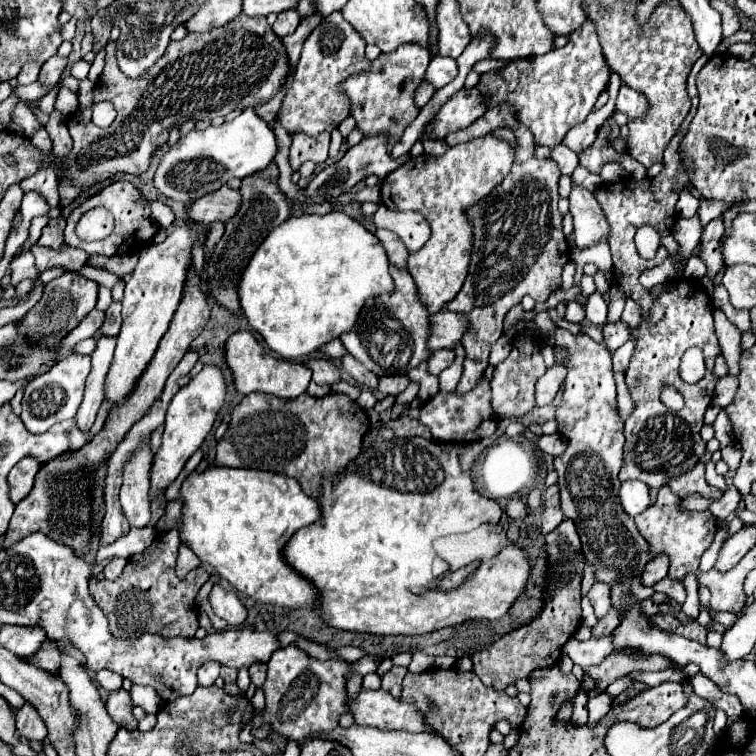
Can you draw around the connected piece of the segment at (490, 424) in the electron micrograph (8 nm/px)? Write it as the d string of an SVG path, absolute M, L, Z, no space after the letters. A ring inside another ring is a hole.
M482 375L482 381L478 381L478 385L464 395L458 395L456 391L436 393L420 407L418 419L432 431L432 437L436 441L472 443L490 437L496 431L496 421L492 417L492 407L490 407L490 381L486 379L486 375Z

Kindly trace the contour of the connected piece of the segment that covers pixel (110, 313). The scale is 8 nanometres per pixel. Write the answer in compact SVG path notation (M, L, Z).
M113 302L106 311L105 321L100 332L108 336L118 336L122 326L121 302Z

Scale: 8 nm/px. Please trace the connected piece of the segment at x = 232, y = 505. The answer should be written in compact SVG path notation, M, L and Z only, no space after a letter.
M208 467L206 471L198 473L192 471L176 497L182 503L182 527L178 523L180 539L188 545L200 561L212 565L228 583L232 583L238 591L254 597L262 603L282 605L282 607L306 607L312 609L314 605L314 585L310 581L302 581L302 577L288 567L280 549L286 541L302 527L320 519L320 507L316 499L310 499L298 481L270 471L256 471L256 469L232 469L232 467Z

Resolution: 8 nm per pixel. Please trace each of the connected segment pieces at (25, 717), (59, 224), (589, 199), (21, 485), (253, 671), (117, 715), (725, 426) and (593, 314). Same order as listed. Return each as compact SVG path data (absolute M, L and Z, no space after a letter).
M26 703L16 713L16 731L22 739L28 739L28 741L44 741L46 733L48 733L44 721L36 713L36 709L30 707L30 703Z
M62 217L50 221L44 227L42 237L38 239L38 245L46 245L46 247L52 247L52 249L60 249L64 245L64 219Z
M572 187L568 201L570 201L570 213L574 217L576 247L582 249L598 243L600 239L608 239L610 227L592 191L584 187Z
M24 457L12 467L12 471L8 473L8 479L10 479L10 499L14 503L22 501L30 493L34 485L34 475L38 473L38 469L40 469L40 463L34 457Z
M254 663L250 667L250 679L260 689L264 685L264 681L266 681L266 665L264 663Z
M124 689L114 691L114 693L108 695L106 711L112 717L112 721L118 723L124 729L136 731L138 729L138 719L132 715L132 707L134 707L134 703L132 703L130 695Z
M724 409L721 410L713 423L715 438L720 442L720 448L726 447L732 440L732 425Z
M596 291L588 297L588 305L586 305L586 319L596 325L596 327L602 327L604 321L606 321L606 313L608 313L608 305L606 301L602 299L602 295Z

